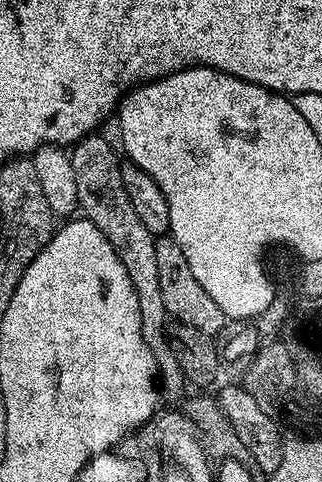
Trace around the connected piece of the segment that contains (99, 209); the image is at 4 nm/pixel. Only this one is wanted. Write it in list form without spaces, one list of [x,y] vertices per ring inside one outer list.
[[[101,134],[84,136],[72,145],[69,161],[75,170],[77,202],[84,219],[99,226],[107,242],[111,242],[115,254],[119,254],[119,262],[123,262],[139,298],[142,325],[161,324],[167,320],[167,313],[163,307],[163,294],[159,290],[159,266],[155,266],[157,240],[131,207],[131,198],[127,198],[127,186],[123,186],[121,177],[122,161],[117,160],[118,149],[114,148]]]

